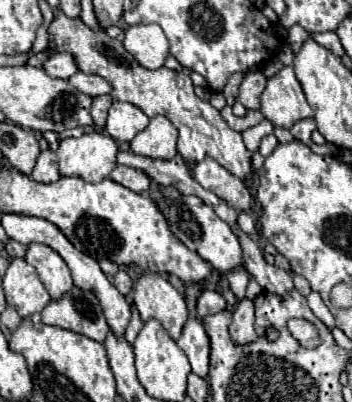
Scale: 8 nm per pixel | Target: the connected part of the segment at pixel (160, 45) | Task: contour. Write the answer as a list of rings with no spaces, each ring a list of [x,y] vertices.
[[[136,24],[126,30],[126,50],[150,70],[162,68],[168,56],[168,40],[158,24]]]

